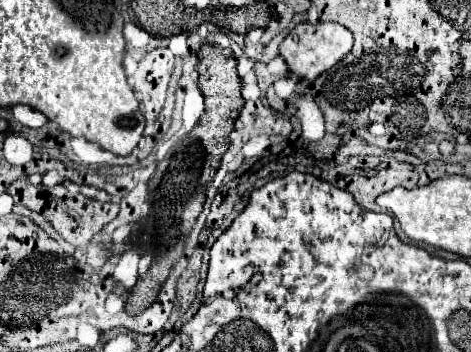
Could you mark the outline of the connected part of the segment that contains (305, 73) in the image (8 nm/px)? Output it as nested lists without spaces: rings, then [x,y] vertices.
[[[301,23],[295,25],[289,31],[289,35],[281,41],[279,55],[285,59],[291,73],[295,73],[301,79],[315,81],[323,71],[337,65],[351,51],[351,47],[353,47],[353,33],[339,23],[317,23],[317,25]]]

